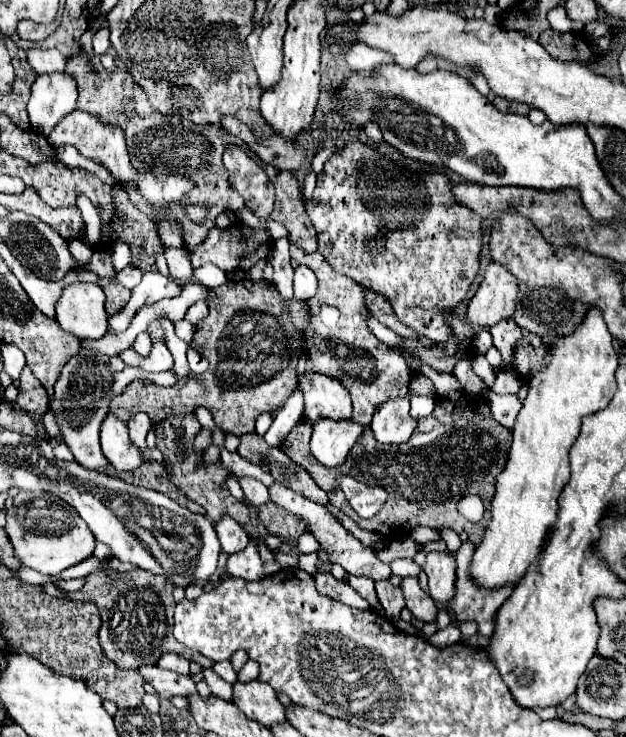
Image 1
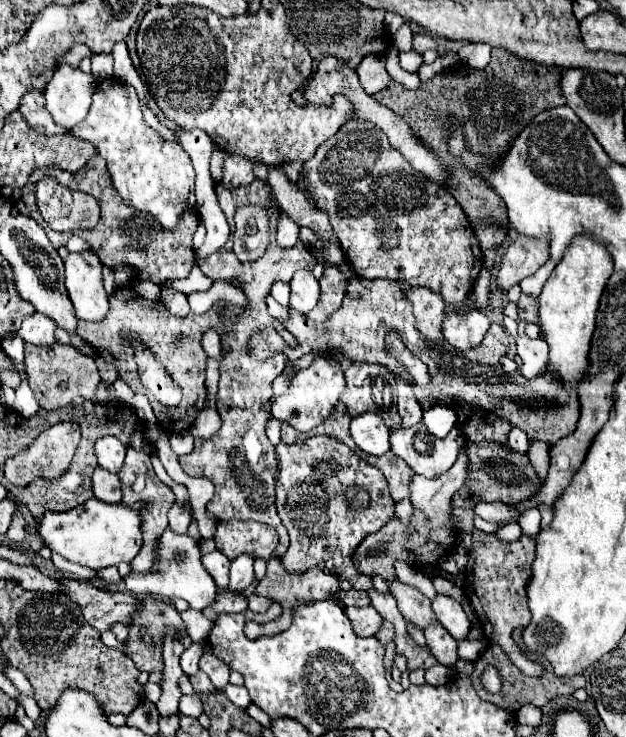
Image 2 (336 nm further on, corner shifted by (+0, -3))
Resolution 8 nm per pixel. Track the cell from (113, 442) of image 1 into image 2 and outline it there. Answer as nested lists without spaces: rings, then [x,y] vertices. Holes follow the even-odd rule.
[[[102,436],[96,440],[94,446],[98,464],[110,472],[120,472],[122,464],[124,464],[124,454],[126,454],[126,446],[116,438],[116,436]]]

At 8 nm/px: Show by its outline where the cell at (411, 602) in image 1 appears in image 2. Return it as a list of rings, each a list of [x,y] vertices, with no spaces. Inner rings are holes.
[[[434,622],[430,626],[424,628],[424,636],[426,636],[426,644],[432,650],[432,654],[446,666],[452,666],[458,660],[456,654],[456,640],[448,634],[448,630]]]

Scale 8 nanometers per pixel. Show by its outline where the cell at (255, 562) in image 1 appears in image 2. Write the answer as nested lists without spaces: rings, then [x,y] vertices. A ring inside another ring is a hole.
[[[214,550],[214,552],[210,552],[210,554],[204,554],[204,556],[202,556],[202,564],[204,564],[206,570],[210,572],[210,576],[214,578],[214,582],[216,582],[218,588],[228,586],[228,568],[230,568],[230,560],[228,560],[222,552]]]

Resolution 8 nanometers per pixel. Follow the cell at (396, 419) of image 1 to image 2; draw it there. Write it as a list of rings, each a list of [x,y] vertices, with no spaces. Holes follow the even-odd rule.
[[[414,424],[410,428],[400,426],[390,432],[390,450],[396,456],[400,456],[416,474],[422,474],[426,478],[436,478],[436,476],[444,474],[446,470],[450,470],[450,466],[456,462],[458,452],[462,450],[464,444],[466,444],[466,438],[458,426],[454,426],[446,438],[432,436],[430,432],[426,432],[426,428],[422,424]]]

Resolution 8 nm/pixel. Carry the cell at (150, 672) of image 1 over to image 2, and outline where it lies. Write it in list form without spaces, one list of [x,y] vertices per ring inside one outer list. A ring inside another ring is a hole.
[[[184,694],[180,698],[180,714],[186,714],[186,716],[194,716],[198,718],[202,714],[202,702],[196,694]]]

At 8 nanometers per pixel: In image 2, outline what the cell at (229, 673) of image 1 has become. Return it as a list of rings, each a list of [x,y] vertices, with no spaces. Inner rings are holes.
[[[228,684],[224,688],[224,694],[228,696],[230,702],[234,702],[236,706],[240,708],[246,708],[250,704],[250,696],[248,696],[248,690],[244,686],[236,686],[236,684]]]

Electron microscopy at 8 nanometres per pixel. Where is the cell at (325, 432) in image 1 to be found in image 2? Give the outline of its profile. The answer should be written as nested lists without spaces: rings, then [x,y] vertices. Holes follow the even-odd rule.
[[[364,412],[352,418],[350,422],[350,434],[352,440],[358,444],[358,448],[366,454],[380,456],[390,450],[390,428],[384,426],[382,418],[374,412]]]

